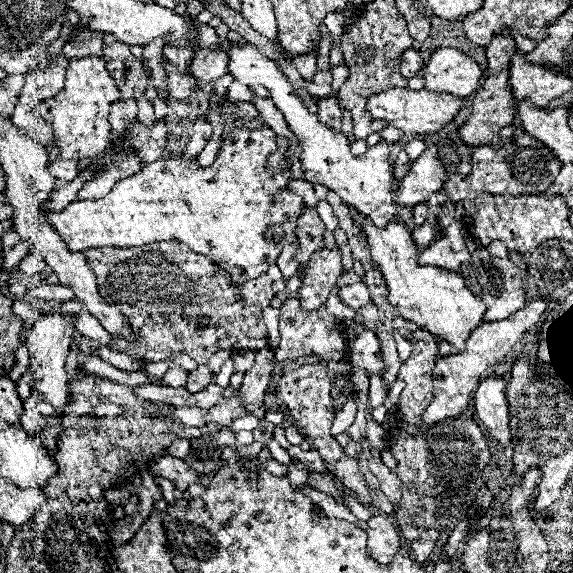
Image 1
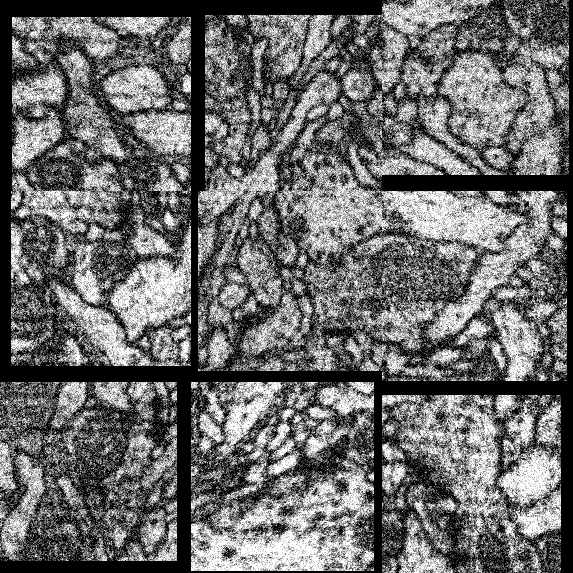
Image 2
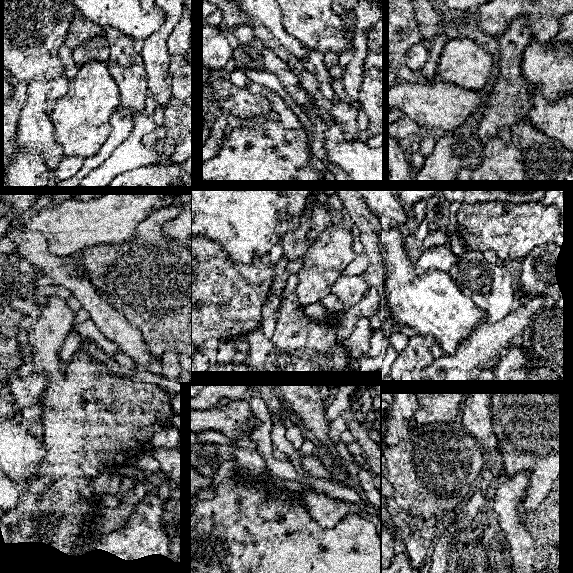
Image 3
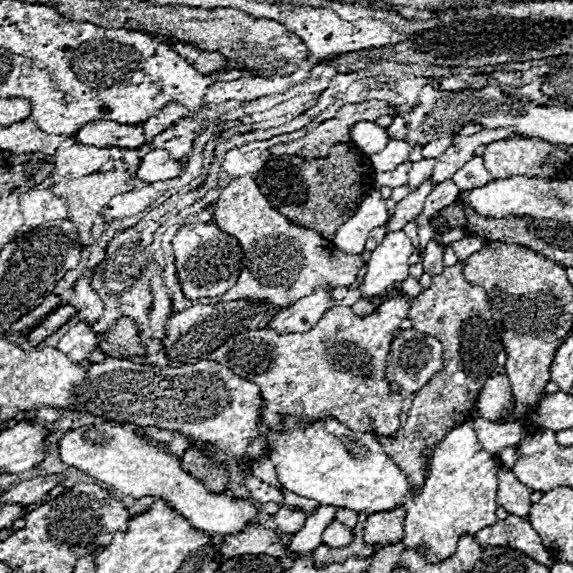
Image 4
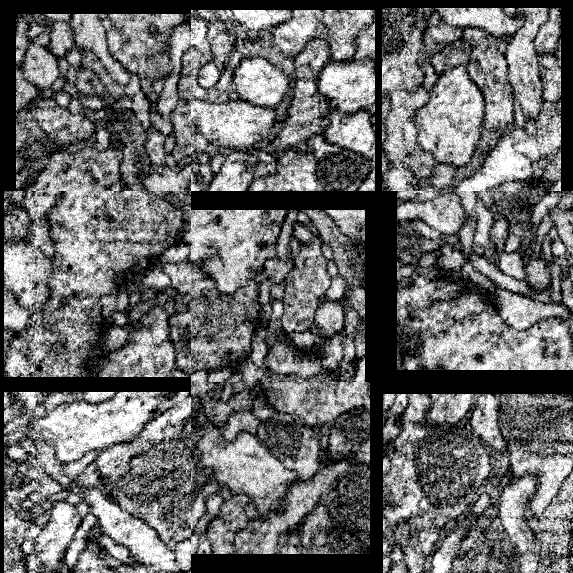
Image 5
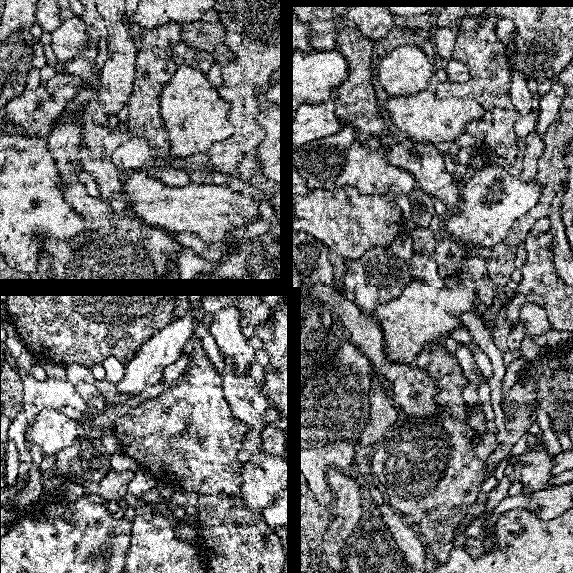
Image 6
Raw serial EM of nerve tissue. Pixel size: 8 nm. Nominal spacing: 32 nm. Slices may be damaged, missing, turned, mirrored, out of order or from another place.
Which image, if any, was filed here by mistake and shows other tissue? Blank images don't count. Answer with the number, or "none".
4

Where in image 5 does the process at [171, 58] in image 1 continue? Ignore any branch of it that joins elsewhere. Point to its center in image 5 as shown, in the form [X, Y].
[546, 42]

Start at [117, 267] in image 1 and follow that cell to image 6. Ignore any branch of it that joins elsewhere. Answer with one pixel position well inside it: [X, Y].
[99, 304]

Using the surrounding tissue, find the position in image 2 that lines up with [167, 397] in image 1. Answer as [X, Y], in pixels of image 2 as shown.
[399, 399]

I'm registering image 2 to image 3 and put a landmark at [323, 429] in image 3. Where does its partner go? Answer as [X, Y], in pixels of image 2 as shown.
[230, 434]

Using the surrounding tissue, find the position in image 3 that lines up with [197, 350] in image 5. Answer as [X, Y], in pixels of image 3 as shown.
[208, 318]

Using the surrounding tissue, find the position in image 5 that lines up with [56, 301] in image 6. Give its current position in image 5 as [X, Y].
[209, 306]

